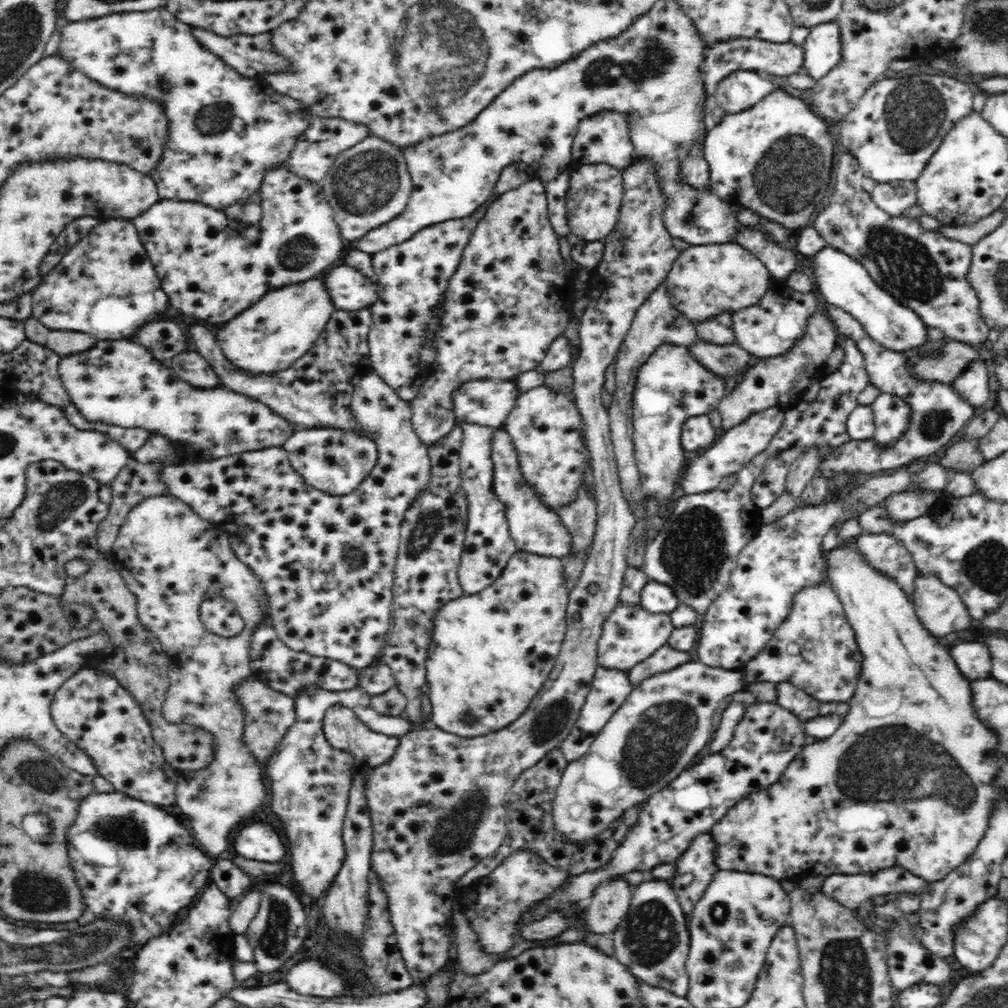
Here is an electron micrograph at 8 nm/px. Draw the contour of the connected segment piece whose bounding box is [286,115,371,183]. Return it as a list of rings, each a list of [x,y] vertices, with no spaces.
[[[314,115],[310,119],[309,128],[306,128],[304,134],[294,143],[293,151],[286,160],[287,170],[299,178],[318,183],[326,176],[338,154],[352,148],[370,135],[371,131],[363,124],[350,123],[337,117],[325,118]]]

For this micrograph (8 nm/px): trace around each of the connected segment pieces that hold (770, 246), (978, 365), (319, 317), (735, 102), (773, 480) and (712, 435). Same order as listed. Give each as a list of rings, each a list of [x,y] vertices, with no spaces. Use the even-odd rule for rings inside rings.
[[[742,226],[740,234],[730,242],[739,244],[748,252],[753,253],[757,260],[766,265],[772,276],[788,279],[796,271],[796,254],[781,248],[780,244],[764,237],[762,231]]]
[[[980,359],[968,362],[951,385],[972,407],[982,408],[990,398],[988,366]]]
[[[324,275],[267,292],[215,334],[224,357],[238,369],[255,376],[268,376],[289,369],[323,339],[333,315],[332,297]]]
[[[736,71],[717,84],[716,105],[722,107],[726,114],[737,114],[752,108],[768,92],[774,90],[772,82],[764,80],[760,73]]]
[[[844,336],[839,338],[843,348],[842,364],[832,374],[822,378],[821,388],[815,401],[811,403],[799,401],[794,408],[785,411],[782,426],[769,442],[765,451],[767,460],[764,468],[751,488],[754,503],[761,509],[768,508],[785,492],[789,466],[796,458],[800,458],[808,450],[813,450],[819,453],[822,463],[828,453],[852,440],[847,433],[847,420],[849,414],[859,405],[858,395],[871,383],[867,376],[863,355],[857,350],[856,344]]]
[[[708,415],[690,417],[681,430],[681,445],[686,453],[710,449],[720,434]]]

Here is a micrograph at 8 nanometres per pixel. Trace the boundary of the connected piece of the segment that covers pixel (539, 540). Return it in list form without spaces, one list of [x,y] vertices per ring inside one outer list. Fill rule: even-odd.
[[[491,442],[494,463],[493,489],[505,506],[509,531],[518,550],[536,555],[566,558],[571,552],[572,538],[557,511],[540,502],[539,495],[524,482],[520,474],[518,453],[512,442]]]

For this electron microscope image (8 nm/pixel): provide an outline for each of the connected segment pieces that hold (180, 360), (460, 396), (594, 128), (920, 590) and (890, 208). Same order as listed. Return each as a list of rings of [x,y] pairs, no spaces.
[[[185,351],[166,363],[180,380],[200,389],[217,388],[221,381],[209,361],[199,353]]]
[[[476,378],[452,394],[453,409],[458,421],[497,430],[502,427],[520,395],[516,380]]]
[[[602,110],[594,116],[582,119],[571,148],[575,166],[606,163],[621,170],[629,167],[637,156],[633,142],[630,140],[630,130],[629,114],[614,112],[614,110]]]
[[[916,576],[914,588],[915,612],[930,634],[944,641],[947,634],[974,626],[960,594],[938,577]]]
[[[895,180],[888,183],[876,183],[871,199],[884,212],[900,216],[906,208],[916,204],[916,185],[914,181]]]

